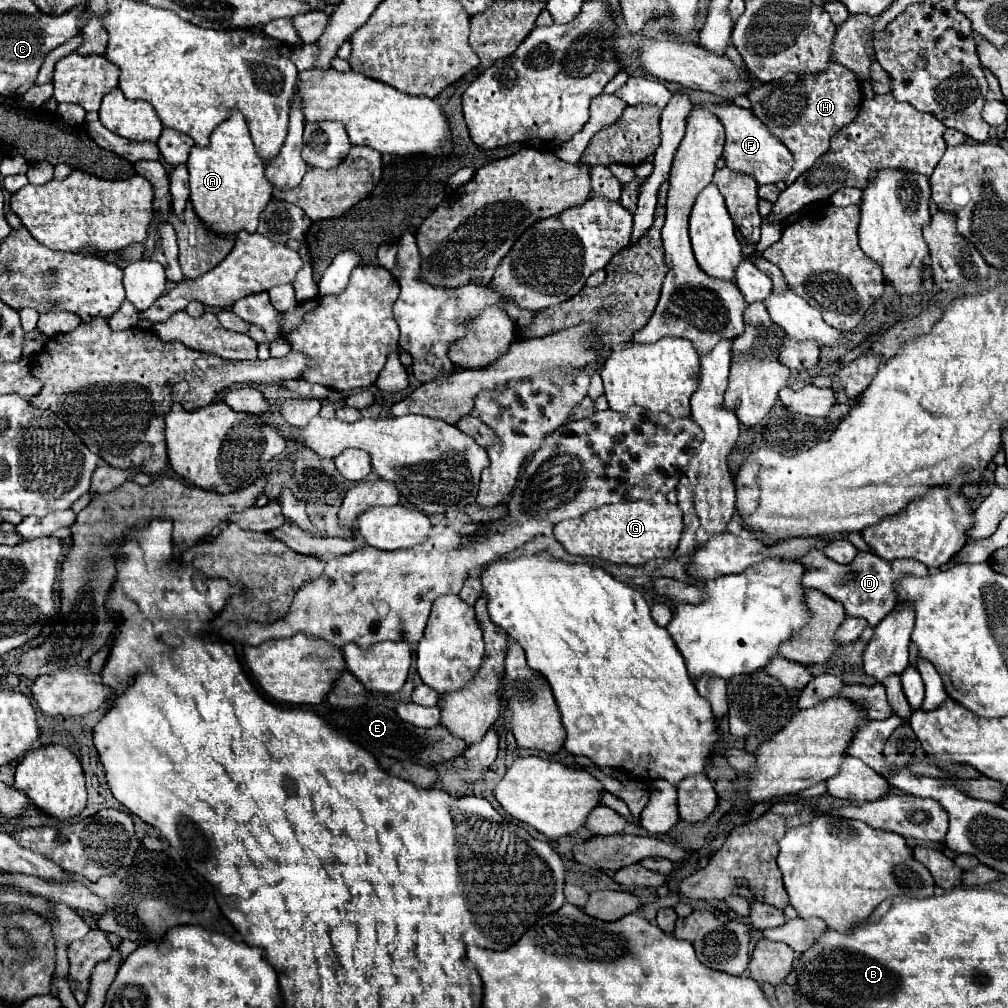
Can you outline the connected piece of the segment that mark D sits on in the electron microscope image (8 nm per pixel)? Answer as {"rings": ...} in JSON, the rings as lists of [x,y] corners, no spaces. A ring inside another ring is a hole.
{"rings":[[[815,549],[809,551],[805,557],[801,557],[799,561],[809,567],[809,571],[803,575],[805,587],[819,589],[825,595],[833,597],[835,601],[841,601],[851,617],[865,617],[871,627],[875,627],[897,605],[895,585],[899,583],[899,579],[903,579],[905,575],[915,575],[915,577],[927,575],[927,567],[915,559],[885,561],[875,553],[863,553],[863,551],[849,565],[837,565],[835,561],[829,561],[823,553],[817,553]]]}

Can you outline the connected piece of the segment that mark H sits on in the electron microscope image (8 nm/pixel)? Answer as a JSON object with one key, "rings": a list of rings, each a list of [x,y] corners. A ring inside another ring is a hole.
{"rings":[[[833,63],[819,75],[789,73],[781,81],[763,83],[749,93],[749,101],[753,103],[753,113],[793,153],[795,165],[785,179],[785,183],[791,185],[827,151],[831,137],[857,117],[861,107],[861,87],[849,69]]]}

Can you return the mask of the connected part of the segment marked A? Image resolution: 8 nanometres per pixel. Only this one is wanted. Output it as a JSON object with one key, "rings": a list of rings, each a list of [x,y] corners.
{"rings":[[[233,111],[227,121],[223,121],[213,133],[209,147],[193,147],[189,161],[189,187],[191,205],[209,231],[223,237],[237,235],[239,231],[253,233],[259,223],[261,211],[267,207],[273,195],[273,187],[265,177],[265,163],[255,151],[249,137],[249,127],[241,113]]]}

